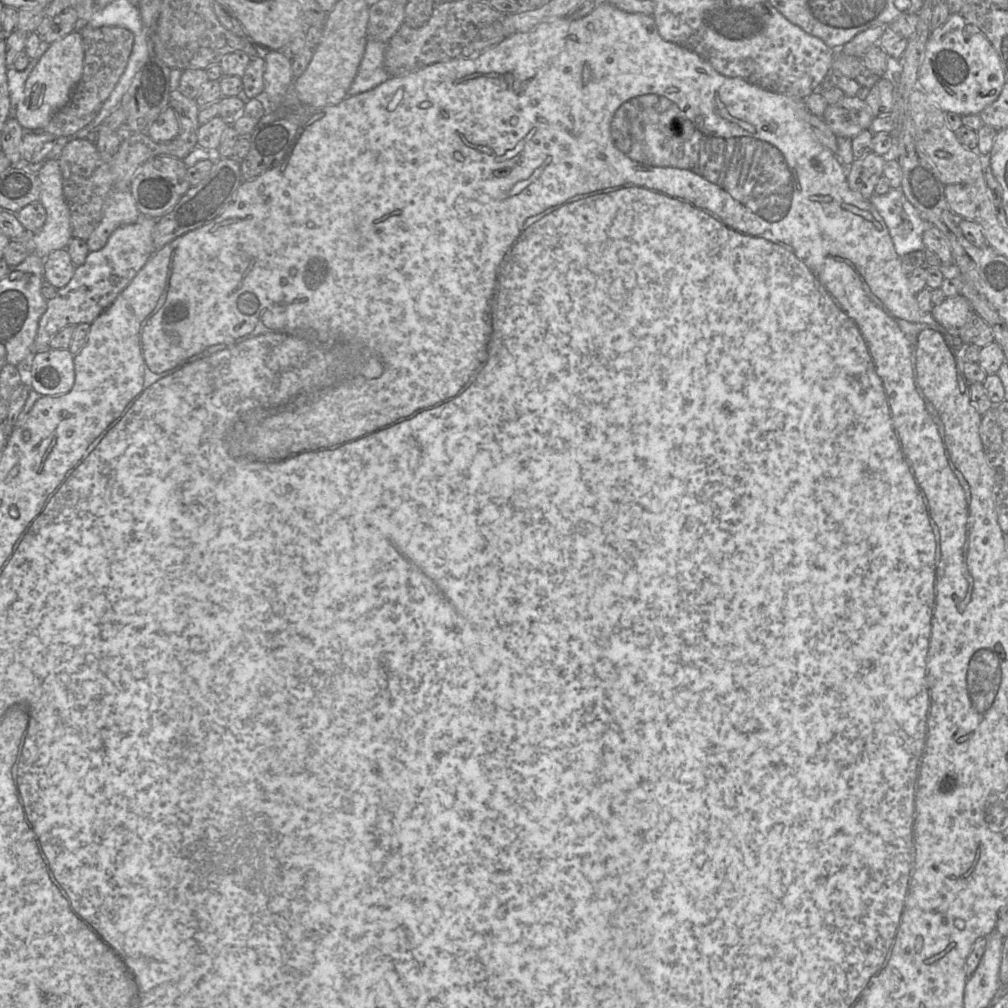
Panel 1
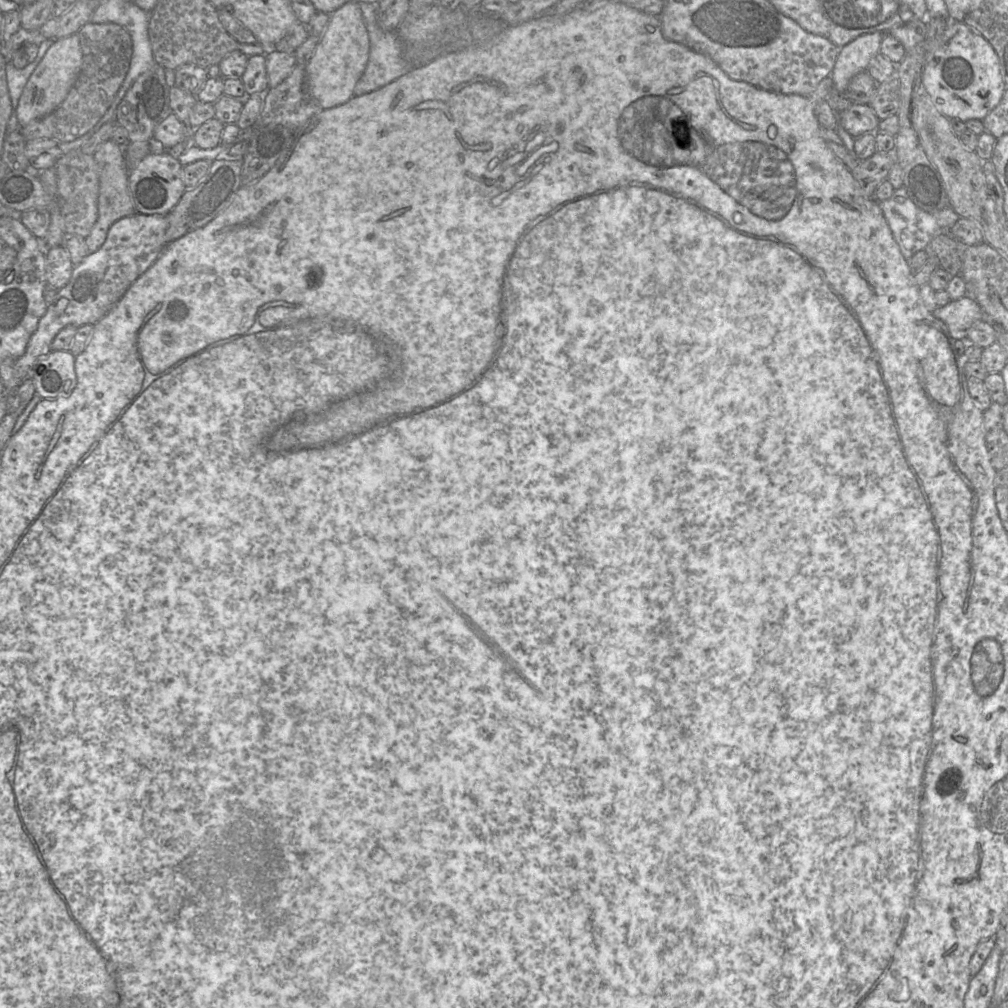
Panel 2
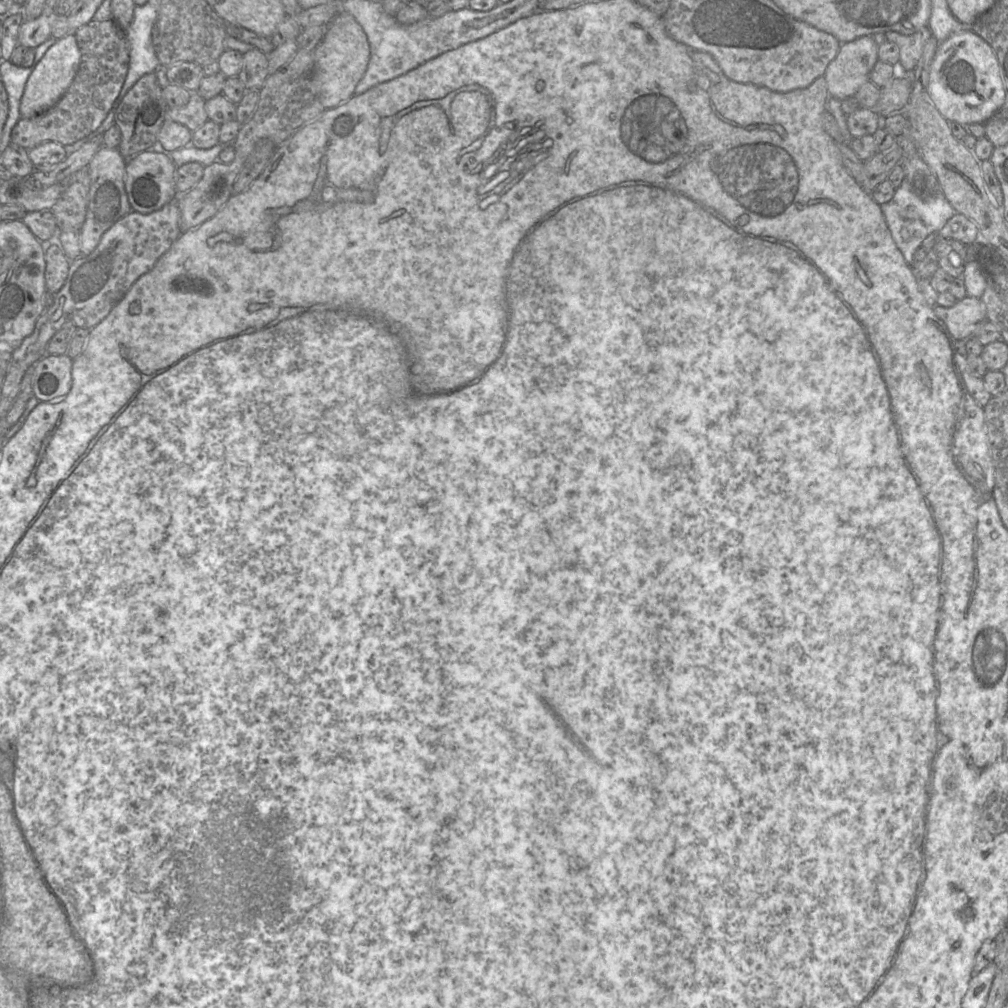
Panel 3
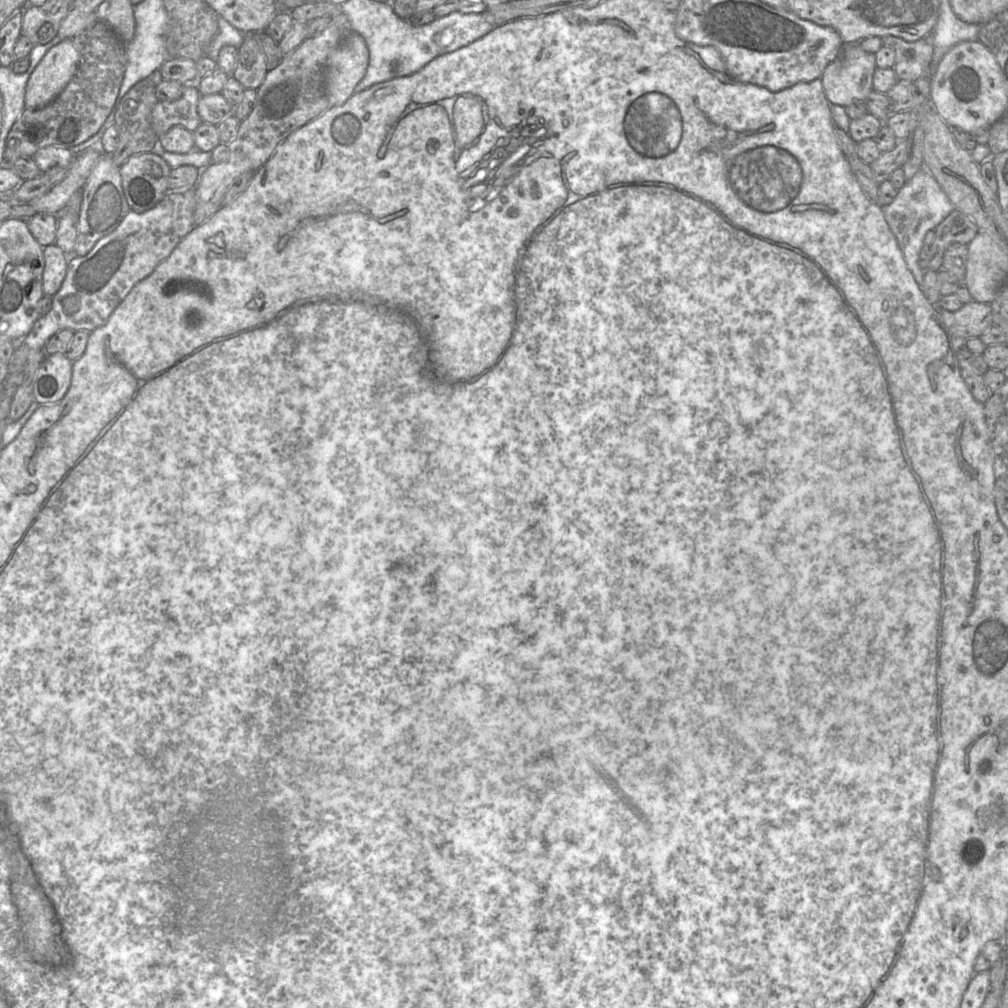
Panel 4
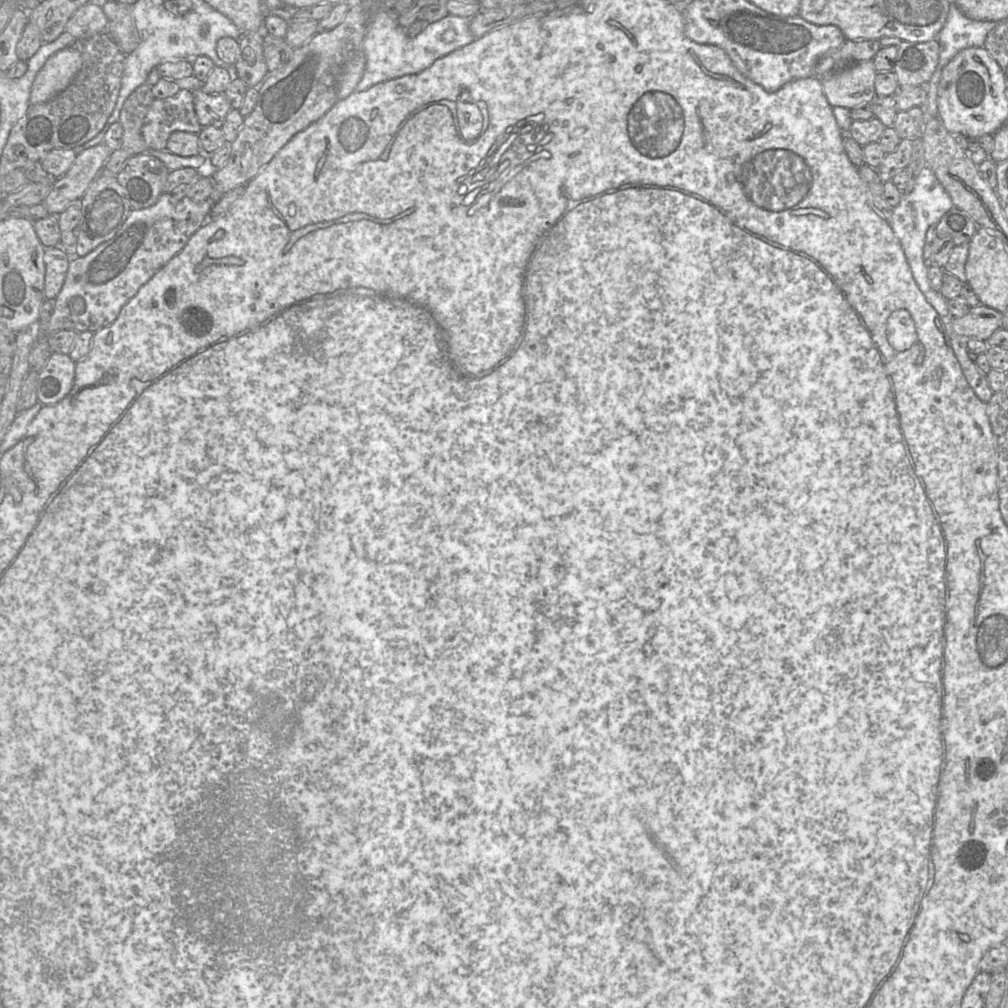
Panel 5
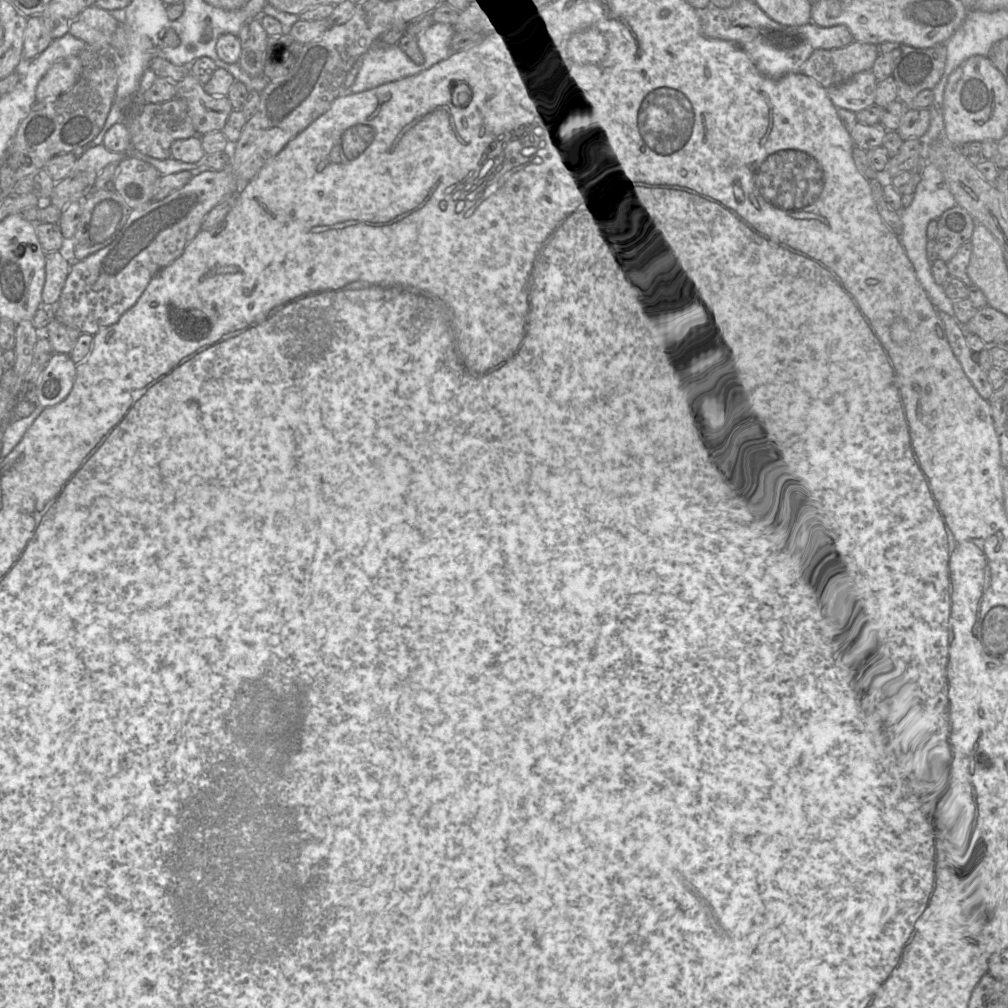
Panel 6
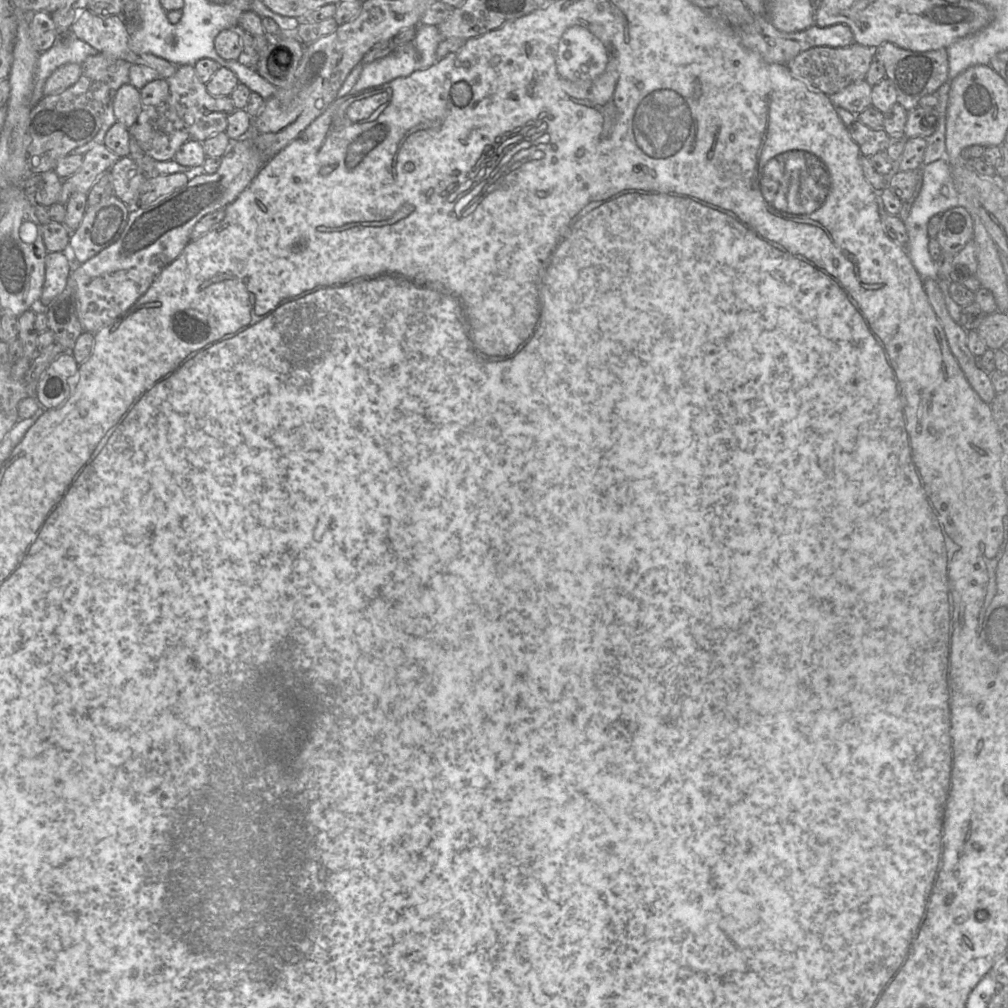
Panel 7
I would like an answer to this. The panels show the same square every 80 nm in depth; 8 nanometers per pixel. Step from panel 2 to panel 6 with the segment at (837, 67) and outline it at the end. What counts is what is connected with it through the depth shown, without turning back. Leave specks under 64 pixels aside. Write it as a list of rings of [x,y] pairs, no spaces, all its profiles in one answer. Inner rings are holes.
[[[871,70],[863,71],[838,86],[826,89],[827,95],[836,108],[857,113],[874,104],[877,82]]]

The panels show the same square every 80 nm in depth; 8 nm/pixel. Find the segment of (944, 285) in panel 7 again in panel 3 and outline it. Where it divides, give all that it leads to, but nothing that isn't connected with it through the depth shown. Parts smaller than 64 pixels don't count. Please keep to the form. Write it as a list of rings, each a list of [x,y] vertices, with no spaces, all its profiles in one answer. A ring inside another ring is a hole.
[[[906,180],[895,189],[889,202],[878,206],[896,246],[908,264],[912,263],[914,253],[921,247],[924,239],[931,233],[937,233],[957,213],[943,193],[933,200],[922,200],[911,190]]]

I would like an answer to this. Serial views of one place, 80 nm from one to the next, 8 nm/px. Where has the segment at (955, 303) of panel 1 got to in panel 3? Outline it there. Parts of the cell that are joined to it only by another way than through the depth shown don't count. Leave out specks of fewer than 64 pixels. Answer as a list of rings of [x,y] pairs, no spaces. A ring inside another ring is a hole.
[[[966,296],[952,307],[933,307],[936,317],[943,321],[954,341],[966,341],[986,322],[987,311],[980,298]]]

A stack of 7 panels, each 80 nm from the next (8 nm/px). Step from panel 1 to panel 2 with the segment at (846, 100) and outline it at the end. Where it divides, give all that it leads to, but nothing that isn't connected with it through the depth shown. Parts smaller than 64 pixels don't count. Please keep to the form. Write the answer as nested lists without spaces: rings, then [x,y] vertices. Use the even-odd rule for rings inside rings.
[[[853,103],[837,114],[838,126],[842,126],[854,138],[865,133],[874,133],[880,121],[869,104]]]

